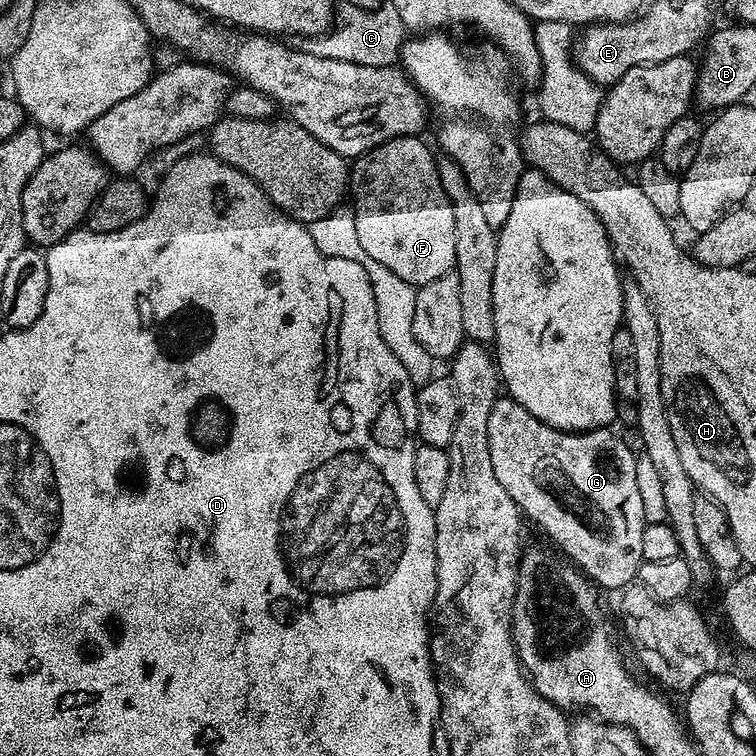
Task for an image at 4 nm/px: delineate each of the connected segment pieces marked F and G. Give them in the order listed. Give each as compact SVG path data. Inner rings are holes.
M414 135L387 140L355 157L350 164L350 200L356 203L354 215L362 249L374 262L382 262L386 270L392 270L402 282L413 286L434 282L434 278L442 278L442 274L456 266L454 206L450 206L446 190L442 190L437 157L432 157L431 150L420 139Z
M497 398L494 402L490 410L488 437L494 478L498 478L502 490L510 494L521 513L527 519L529 516L576 568L601 589L623 590L637 579L644 560L642 530L646 521L638 491L638 456L628 449L622 437L615 436L608 428L595 428L592 432L563 432L534 418L530 410L511 398Z

